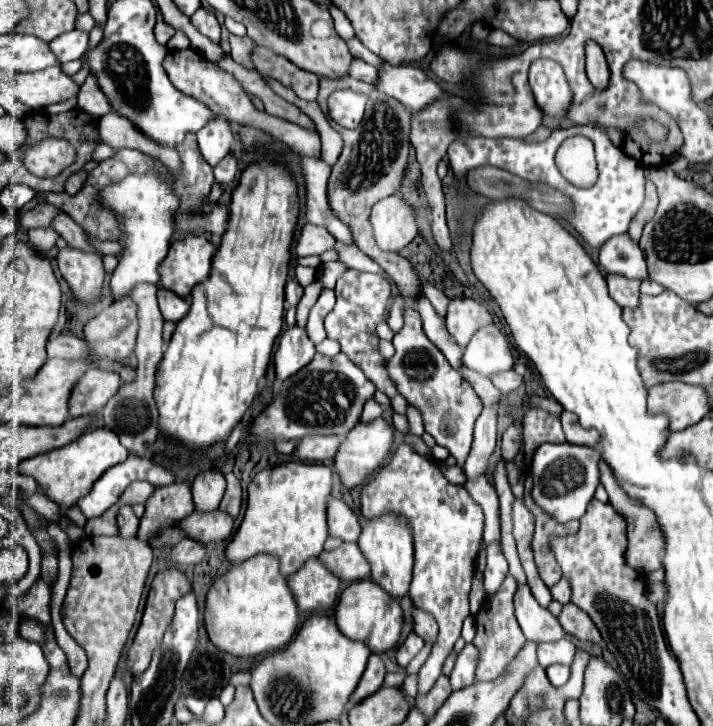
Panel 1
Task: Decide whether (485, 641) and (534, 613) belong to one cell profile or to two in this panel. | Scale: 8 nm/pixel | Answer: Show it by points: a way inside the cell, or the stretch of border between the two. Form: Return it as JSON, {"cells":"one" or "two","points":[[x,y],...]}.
{"cells":"two","points":[[518,586],[513,599],[513,605],[516,620],[527,641]]}

